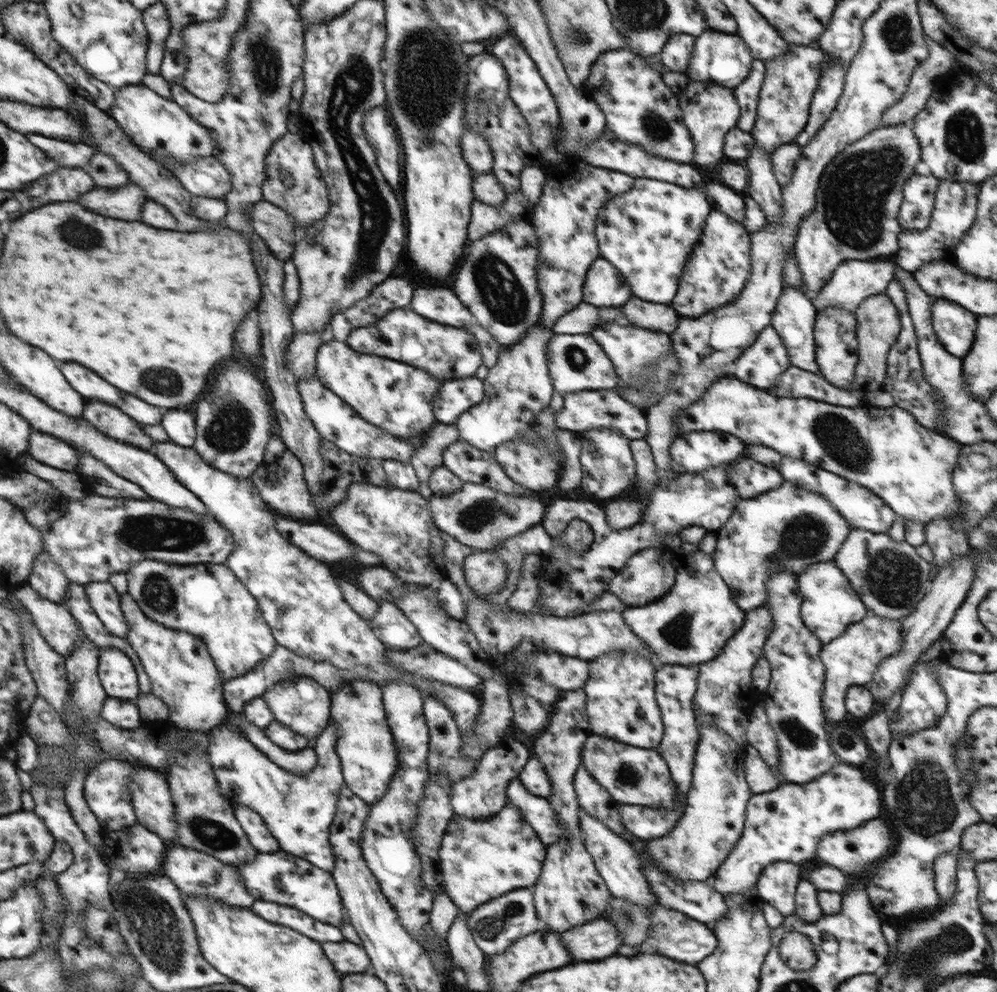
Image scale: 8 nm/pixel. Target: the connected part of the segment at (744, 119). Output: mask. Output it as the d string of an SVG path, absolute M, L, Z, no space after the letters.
M754 59L745 80L732 88L740 110L736 127L743 132L749 133L754 128L754 118L757 116L758 92L761 89L763 73L763 61Z

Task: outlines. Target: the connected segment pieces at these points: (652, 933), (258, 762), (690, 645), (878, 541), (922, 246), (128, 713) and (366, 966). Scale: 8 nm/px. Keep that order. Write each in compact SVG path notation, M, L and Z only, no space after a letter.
M614 898L607 902L609 908L600 914L601 919L610 922L617 931L623 945L638 949L639 953L661 955L682 963L696 965L703 958L709 957L714 948L719 946L715 934L709 926L695 919L689 918L679 911L670 910L663 906L643 908L621 898Z
M330 719L330 725L316 739L318 765L306 775L300 775L275 764L262 750L255 746L239 727L223 722L210 731L208 755L214 768L220 791L233 805L247 805L263 815L267 826L278 838L284 851L309 860L311 864L333 874L337 867L336 856L330 841L330 828L334 824L339 802L339 791L347 786L342 771L342 758L336 750L338 726Z
M680 547L670 553L673 568L676 572L675 582L666 596L654 600L645 606L626 607L621 612L627 626L646 644L646 647L662 662L662 665L697 665L711 661L721 652L727 640L741 628L745 612L737 605L730 587L714 569L713 558L701 550L683 553Z
M851 529L833 560L843 570L850 586L861 596L868 614L900 619L913 612L915 605L930 589L931 566L921 560L910 543L895 542L887 533Z
M940 180L934 193L934 205L925 230L901 231L898 237L898 250L893 260L898 268L915 272L925 262L934 260L953 261L954 249L965 236L977 216L977 185L971 182Z
M107 697L102 717L119 728L133 730L143 726L142 713L136 701Z
M332 942L322 944L326 955L331 959L335 968L342 974L370 971L370 960L367 953L358 948L353 942Z

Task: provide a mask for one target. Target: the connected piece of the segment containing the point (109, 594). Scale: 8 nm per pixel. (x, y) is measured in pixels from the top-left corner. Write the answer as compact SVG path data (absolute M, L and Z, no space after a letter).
M109 582L86 585L88 601L111 634L127 638L130 626L122 609L122 595Z

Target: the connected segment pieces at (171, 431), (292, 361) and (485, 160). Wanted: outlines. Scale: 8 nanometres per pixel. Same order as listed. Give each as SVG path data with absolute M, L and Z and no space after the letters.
M169 410L164 416L161 425L169 440L178 446L194 447L198 437L196 414L185 410Z
M296 332L288 348L289 370L296 378L316 376L318 350L323 346L322 332Z
M465 130L461 136L462 157L473 174L487 174L492 167L492 154L480 134Z

